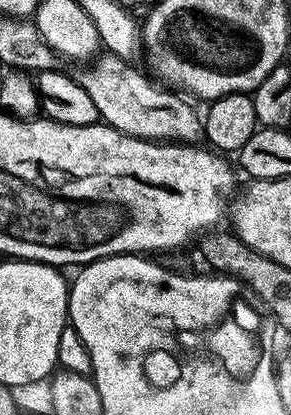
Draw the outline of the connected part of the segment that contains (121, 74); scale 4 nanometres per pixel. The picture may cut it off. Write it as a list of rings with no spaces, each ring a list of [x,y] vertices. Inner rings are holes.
[[[101,54],[96,57],[94,68],[86,70],[79,76],[79,83],[87,94],[91,94],[91,102],[95,102],[95,110],[98,117],[104,123],[110,124],[112,128],[118,128],[120,132],[126,132],[129,136],[143,136],[146,139],[156,139],[161,142],[193,142],[199,136],[199,129],[203,120],[197,112],[184,100],[184,95],[176,96],[173,92],[168,92],[165,88],[160,88],[157,84],[152,84],[143,73],[128,60],[121,60],[112,54]]]

